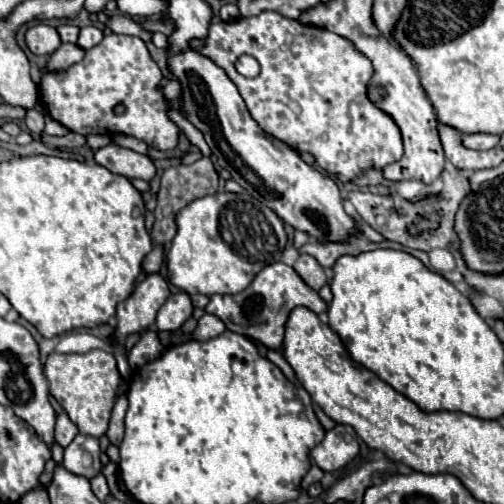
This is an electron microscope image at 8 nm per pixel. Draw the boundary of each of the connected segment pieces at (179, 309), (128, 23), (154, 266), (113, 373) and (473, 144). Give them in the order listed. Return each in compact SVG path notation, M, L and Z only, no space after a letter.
M187 293L169 295L157 313L155 327L161 331L177 331L193 313L193 305Z
M111 15L111 21L107 23L107 27L113 31L113 33L123 33L123 35L135 35L143 41L151 41L153 33L143 29L137 21L133 21L131 17L127 15Z
M155 245L155 247L149 251L149 255L143 259L141 269L143 269L143 273L151 275L151 273L157 273L161 265L163 265L163 249L161 249L159 245Z
M93 349L83 355L63 355L55 351L47 357L45 377L49 381L51 395L61 403L69 419L77 425L79 433L91 437L101 437L107 433L115 395L121 383L121 375L111 353L103 349Z
M471 133L463 137L463 143L471 149L493 149L499 145L499 135L491 133Z

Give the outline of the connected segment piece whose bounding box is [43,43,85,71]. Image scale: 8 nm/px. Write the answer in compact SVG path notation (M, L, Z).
M61 43L61 47L51 55L51 61L43 71L55 71L55 69L67 69L73 63L79 63L85 57L85 49L73 43Z

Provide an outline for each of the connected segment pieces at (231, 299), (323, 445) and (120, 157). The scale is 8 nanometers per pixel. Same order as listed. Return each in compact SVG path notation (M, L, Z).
M271 263L265 265L253 279L253 283L235 295L211 295L209 303L205 307L207 313L217 315L225 327L233 333L247 335L259 343L263 343L269 349L281 349L283 333L285 333L285 321L293 307L305 305L315 313L323 313L327 309L325 301L315 293L297 273L293 267L285 263Z
M335 425L325 433L323 441L311 449L313 461L323 471L337 471L359 453L359 437L349 425Z
M115 143L101 147L95 151L95 161L103 167L107 167L111 173L123 175L127 179L145 179L151 181L157 173L153 161L147 155L135 153L131 149L119 147Z

